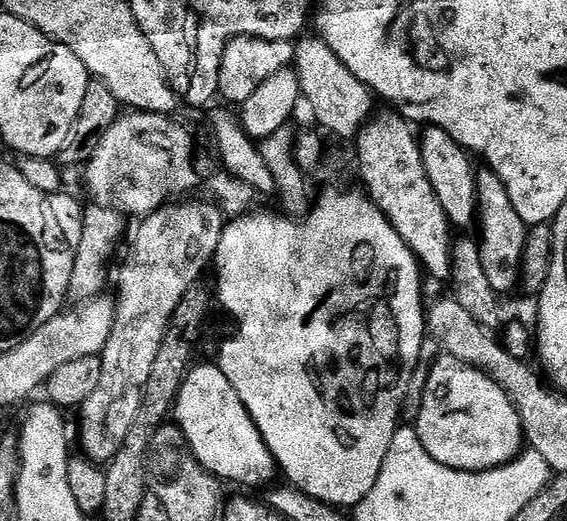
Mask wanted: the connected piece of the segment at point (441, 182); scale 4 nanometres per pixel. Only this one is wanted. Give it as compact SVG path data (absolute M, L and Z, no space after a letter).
M427 125L421 130L420 159L424 159L424 171L428 174L428 183L432 183L432 191L436 191L436 199L440 199L440 207L444 207L444 215L448 215L451 226L458 231L475 224L478 216L478 179L476 165L473 165L471 154L448 131L435 125Z

